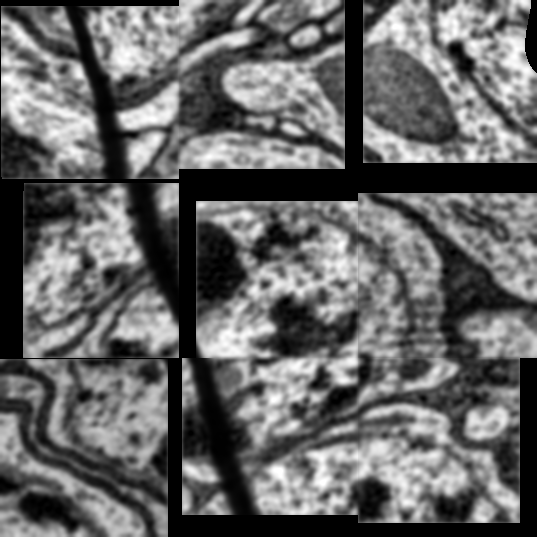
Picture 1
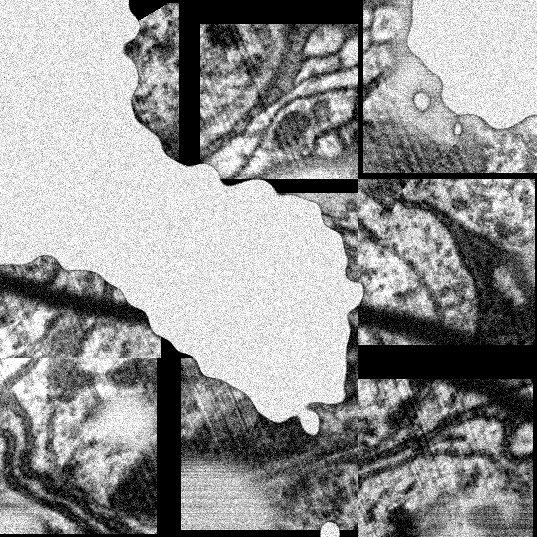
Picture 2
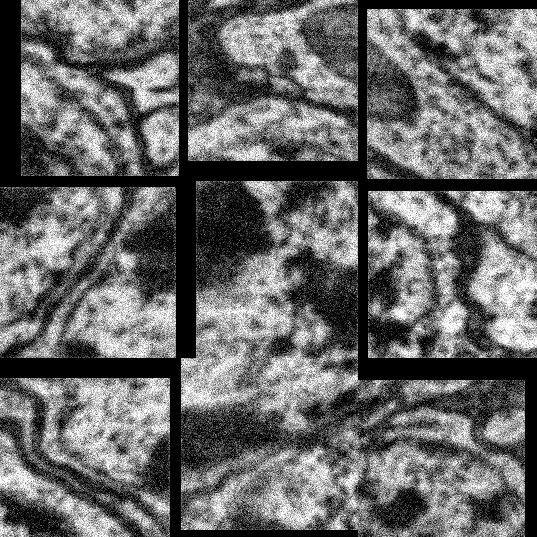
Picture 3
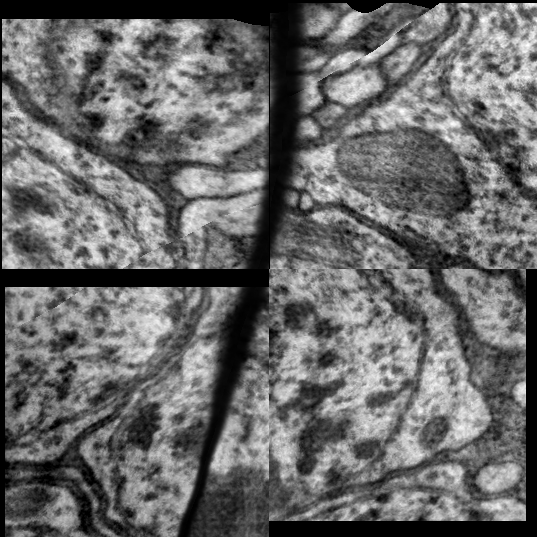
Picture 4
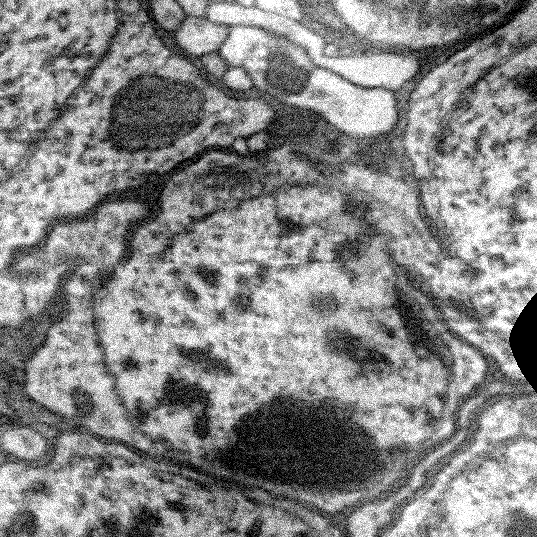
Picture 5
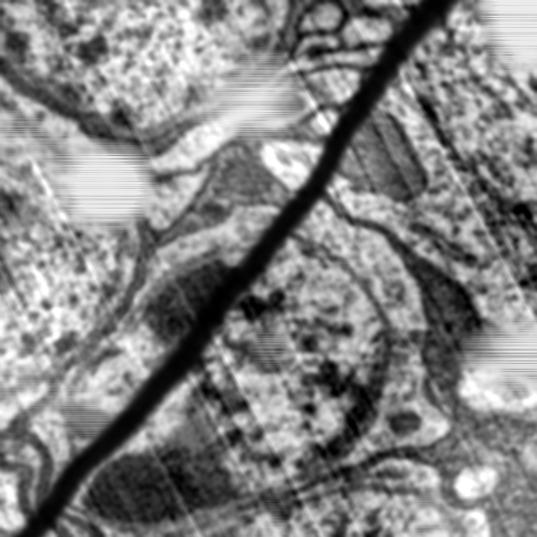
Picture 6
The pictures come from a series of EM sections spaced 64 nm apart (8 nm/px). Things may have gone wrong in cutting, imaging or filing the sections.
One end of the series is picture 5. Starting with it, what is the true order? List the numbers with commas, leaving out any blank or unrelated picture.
5, 4, 2, 6, 1, 3

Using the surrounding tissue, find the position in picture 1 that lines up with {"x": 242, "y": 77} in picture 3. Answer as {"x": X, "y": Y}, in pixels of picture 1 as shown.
{"x": 243, "y": 121}

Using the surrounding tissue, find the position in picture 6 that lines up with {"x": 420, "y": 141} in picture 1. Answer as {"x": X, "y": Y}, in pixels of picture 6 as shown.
{"x": 383, "y": 193}

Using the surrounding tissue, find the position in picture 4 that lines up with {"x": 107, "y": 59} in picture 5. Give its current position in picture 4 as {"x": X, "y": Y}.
{"x": 461, "y": 118}

